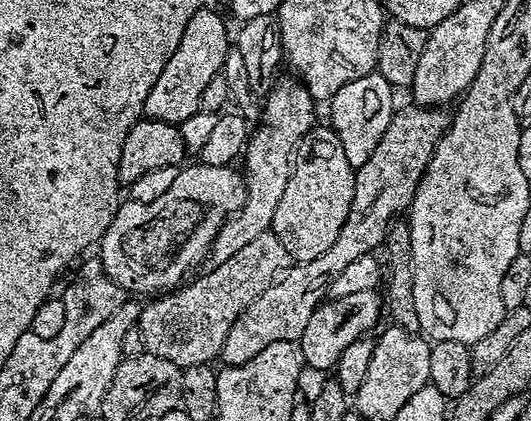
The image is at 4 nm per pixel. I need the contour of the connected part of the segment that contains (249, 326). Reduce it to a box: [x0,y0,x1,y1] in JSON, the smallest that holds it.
[219,103,451,365]

